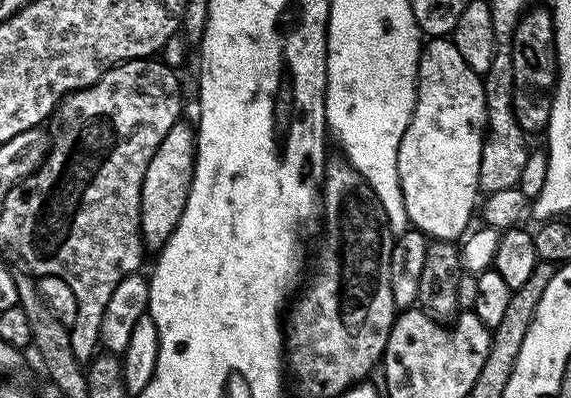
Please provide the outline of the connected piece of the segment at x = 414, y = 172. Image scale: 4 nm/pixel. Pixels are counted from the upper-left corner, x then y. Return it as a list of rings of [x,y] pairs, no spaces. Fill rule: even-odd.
[[[436,38],[427,41],[421,47],[418,55],[418,89],[414,99],[414,111],[410,117],[408,128],[404,132],[404,136],[400,140],[400,148],[398,149],[398,179],[400,180],[400,188],[402,189],[402,199],[404,200],[404,208],[409,225],[426,235],[427,239],[437,240],[439,242],[451,242],[461,239],[463,235],[471,229],[470,217],[475,217],[476,203],[480,198],[478,188],[478,177],[480,176],[480,156],[482,155],[482,140],[486,128],[486,88],[483,79],[472,68],[468,68],[464,56],[460,56],[460,52],[456,52],[453,41],[446,38]]]

